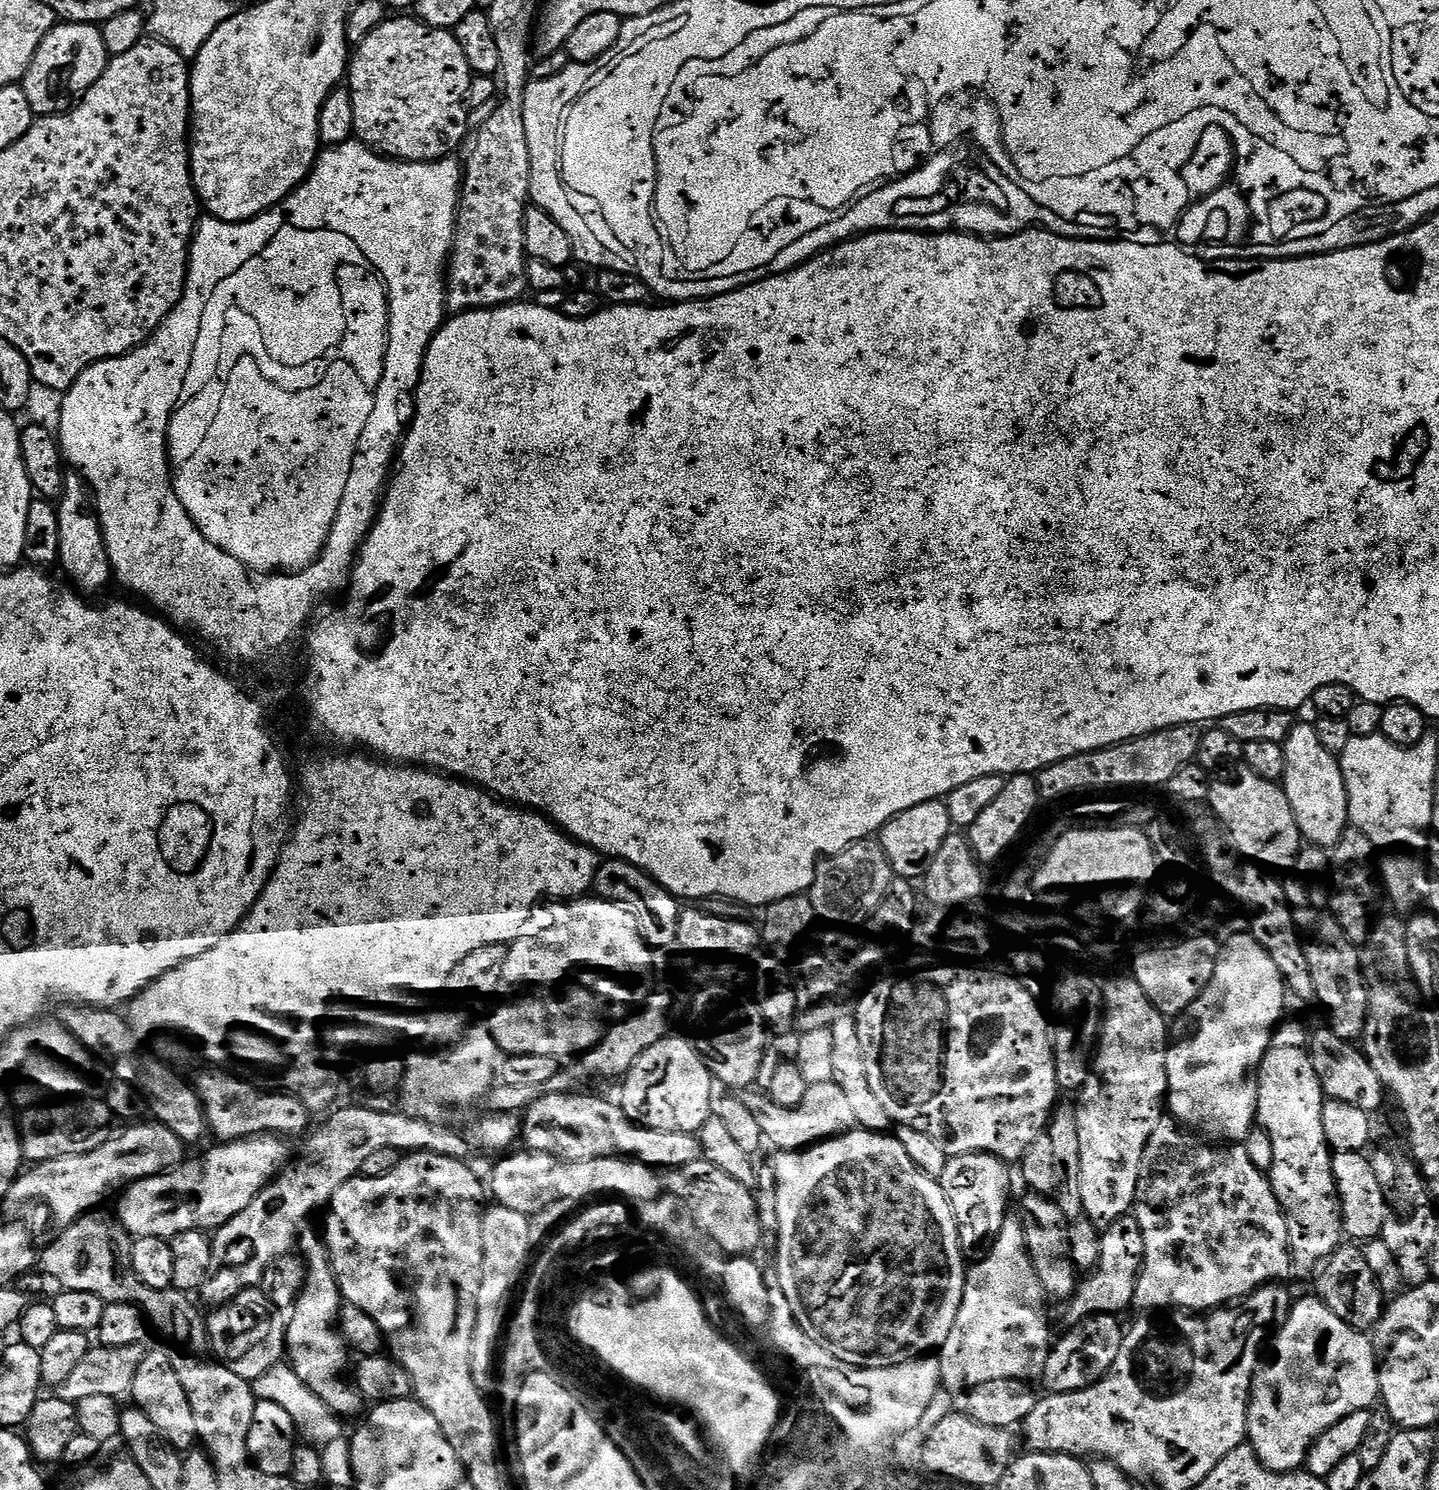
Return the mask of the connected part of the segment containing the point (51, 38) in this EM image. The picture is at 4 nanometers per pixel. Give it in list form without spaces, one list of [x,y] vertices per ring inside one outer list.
[[[57,23],[50,34],[42,38],[42,46],[38,46],[28,73],[24,75],[22,87],[26,102],[30,102],[37,117],[67,112],[79,97],[90,90],[90,86],[94,86],[94,82],[98,82],[98,78],[102,78],[109,59],[106,42],[102,42],[97,25]]]

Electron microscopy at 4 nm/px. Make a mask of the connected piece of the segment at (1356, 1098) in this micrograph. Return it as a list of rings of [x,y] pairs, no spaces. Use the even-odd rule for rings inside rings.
[[[1321,1026],[1317,1032],[1311,1033],[1308,1053],[1310,1062],[1314,1062],[1314,1074],[1318,1074],[1318,1082],[1327,1099],[1358,1106],[1358,1110],[1369,1114],[1376,1114],[1383,1106],[1384,1100],[1386,1101],[1384,1084],[1375,1073],[1374,1066],[1370,1066],[1363,1051],[1355,1043],[1338,1038],[1338,1034],[1334,1034],[1331,1028]]]

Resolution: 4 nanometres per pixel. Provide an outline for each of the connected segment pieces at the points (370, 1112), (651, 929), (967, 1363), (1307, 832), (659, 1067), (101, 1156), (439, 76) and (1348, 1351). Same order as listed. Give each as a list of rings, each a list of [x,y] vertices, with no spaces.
[[[337,1107],[327,1117],[329,1120],[316,1133],[313,1131],[303,1141],[305,1144],[301,1146],[296,1161],[293,1164],[291,1161],[276,1177],[268,1181],[268,1185],[260,1189],[258,1198],[254,1198],[254,1202],[250,1202],[250,1206],[246,1206],[246,1210],[242,1210],[242,1214],[230,1218],[222,1227],[215,1229],[212,1236],[210,1270],[206,1270],[206,1282],[202,1282],[202,1286],[198,1290],[201,1301],[204,1299],[206,1303],[212,1304],[211,1306],[219,1306],[230,1302],[238,1294],[242,1294],[242,1290],[257,1287],[262,1274],[266,1274],[266,1266],[270,1266],[270,1262],[274,1262],[274,1258],[287,1256],[297,1247],[298,1237],[305,1227],[304,1219],[315,1208],[327,1209],[329,1202],[338,1190],[338,1186],[342,1186],[353,1180],[355,1176],[359,1176],[362,1162],[366,1162],[366,1158],[371,1158],[377,1150],[383,1148],[398,1150],[402,1154],[433,1152],[434,1154],[449,1156],[455,1160],[467,1161],[469,1158],[480,1158],[485,1154],[492,1154],[488,1152],[507,1153],[511,1149],[508,1147],[515,1140],[517,1143],[521,1139],[521,1117],[510,1112],[481,1115],[481,1120],[474,1121],[469,1128],[464,1128],[459,1132],[456,1128],[442,1128],[443,1125],[433,1124],[428,1120],[418,1120],[413,1116],[405,1116],[400,1110],[379,1112],[376,1108],[339,1108]]]
[[[605,859],[596,871],[592,888],[599,899],[621,904],[630,910],[630,914],[634,914],[634,922],[638,922],[638,930],[649,948],[659,950],[676,944],[681,901],[667,892],[645,869],[625,860]]]
[[[1010,1214],[1006,1217],[987,1256],[973,1264],[976,1265],[973,1268],[971,1265],[966,1272],[962,1306],[955,1309],[950,1334],[938,1349],[940,1382],[952,1394],[964,1394],[974,1386],[982,1386],[982,1382],[998,1382],[1002,1378],[1028,1380],[1032,1367],[1035,1364],[1037,1367],[1042,1354],[1047,1353],[1050,1347],[1048,1320],[1044,1317],[1046,1297],[1028,1257],[1019,1215]]]
[[[1296,722],[1289,732],[1289,736],[1282,743],[1284,750],[1284,779],[1282,787],[1286,798],[1290,798],[1290,810],[1294,810],[1294,818],[1298,822],[1301,837],[1309,845],[1331,850],[1340,841],[1348,822],[1348,795],[1346,782],[1342,778],[1342,770],[1337,753],[1326,750],[1318,739],[1318,730],[1315,723],[1301,724]]]
[[[675,1034],[665,1036],[662,1042],[654,1042],[623,1077],[623,1084],[618,1103],[635,1124],[644,1128],[696,1134],[714,1108],[712,1073],[691,1043],[687,1039],[679,1040]]]
[[[136,1122],[124,1133],[113,1135],[98,1150],[90,1154],[70,1154],[66,1158],[54,1158],[21,1171],[12,1183],[6,1200],[12,1204],[32,1204],[37,1200],[48,1207],[57,1229],[67,1228],[79,1216],[99,1209],[107,1196],[131,1186],[136,1180],[151,1180],[163,1172],[185,1163],[186,1145],[166,1126],[155,1122]]]
[[[408,14],[397,15],[400,16],[397,20],[393,20],[393,18],[385,19],[364,41],[357,43],[351,53],[346,73],[346,86],[352,92],[352,101],[354,102],[354,126],[356,127],[354,136],[359,143],[367,144],[369,148],[389,158],[405,162],[439,162],[451,157],[455,153],[452,151],[463,142],[464,135],[469,135],[469,109],[466,107],[466,101],[474,73],[472,67],[466,62],[466,54],[462,54],[462,46],[456,41],[455,31],[446,28],[431,28],[430,25],[419,18],[404,15]]]
[[[1308,1294],[1305,1300],[1297,1299],[1293,1303],[1292,1309],[1285,1316],[1284,1323],[1280,1325],[1274,1339],[1276,1339],[1276,1353],[1273,1354],[1272,1361],[1265,1368],[1263,1365],[1252,1380],[1252,1391],[1248,1398],[1247,1443],[1251,1444],[1252,1449],[1256,1452],[1256,1457],[1270,1470],[1294,1472],[1307,1461],[1308,1451],[1313,1442],[1326,1430],[1330,1430],[1330,1426],[1334,1426],[1334,1422],[1342,1422],[1342,1418],[1346,1418],[1355,1412],[1367,1412],[1373,1407],[1372,1403],[1377,1403],[1380,1400],[1380,1383],[1378,1382],[1380,1369],[1376,1359],[1376,1349],[1373,1348],[1371,1339],[1365,1333],[1359,1332],[1357,1328],[1351,1328],[1346,1322],[1342,1322],[1342,1318],[1338,1318],[1338,1314],[1334,1314],[1334,1310],[1330,1310],[1312,1294]]]

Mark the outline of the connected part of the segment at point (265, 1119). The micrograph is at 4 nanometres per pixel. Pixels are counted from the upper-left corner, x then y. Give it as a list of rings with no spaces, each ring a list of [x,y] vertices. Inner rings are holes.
[[[208,1070],[197,1080],[194,1080],[196,1093],[200,1095],[200,1101],[204,1107],[204,1117],[208,1120],[207,1131],[217,1136],[217,1141],[227,1142],[230,1140],[247,1140],[249,1138],[260,1138],[265,1134],[275,1134],[280,1138],[293,1138],[292,1136],[303,1137],[309,1131],[308,1119],[310,1113],[308,1107],[297,1097],[283,1091],[263,1092],[260,1088],[255,1088],[252,1084],[247,1084],[244,1080],[239,1080],[236,1076],[231,1076],[228,1070]]]

